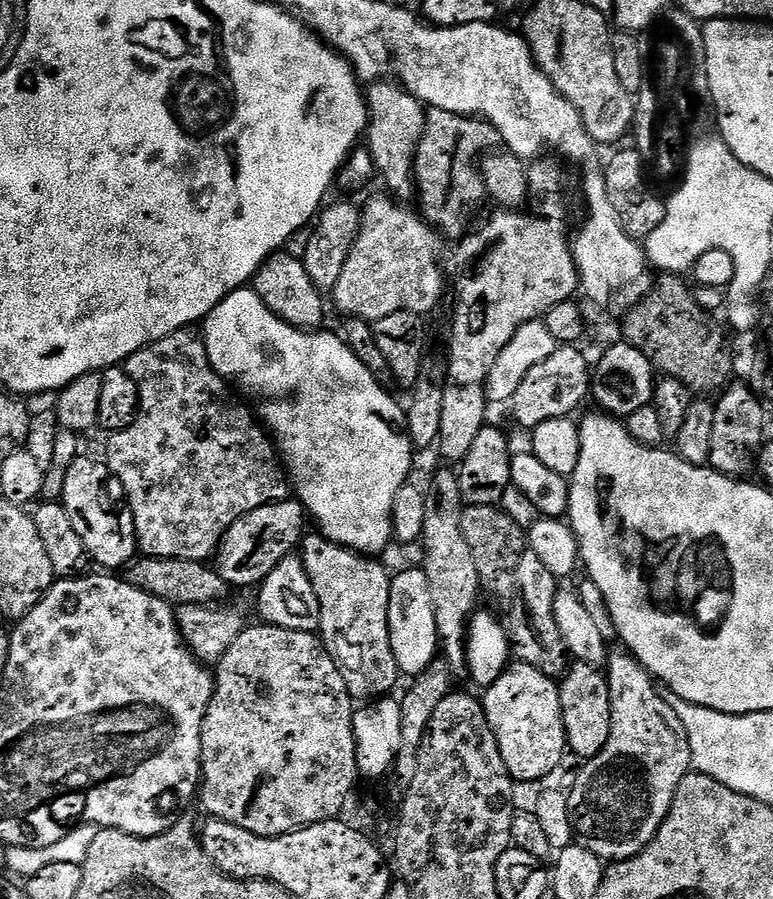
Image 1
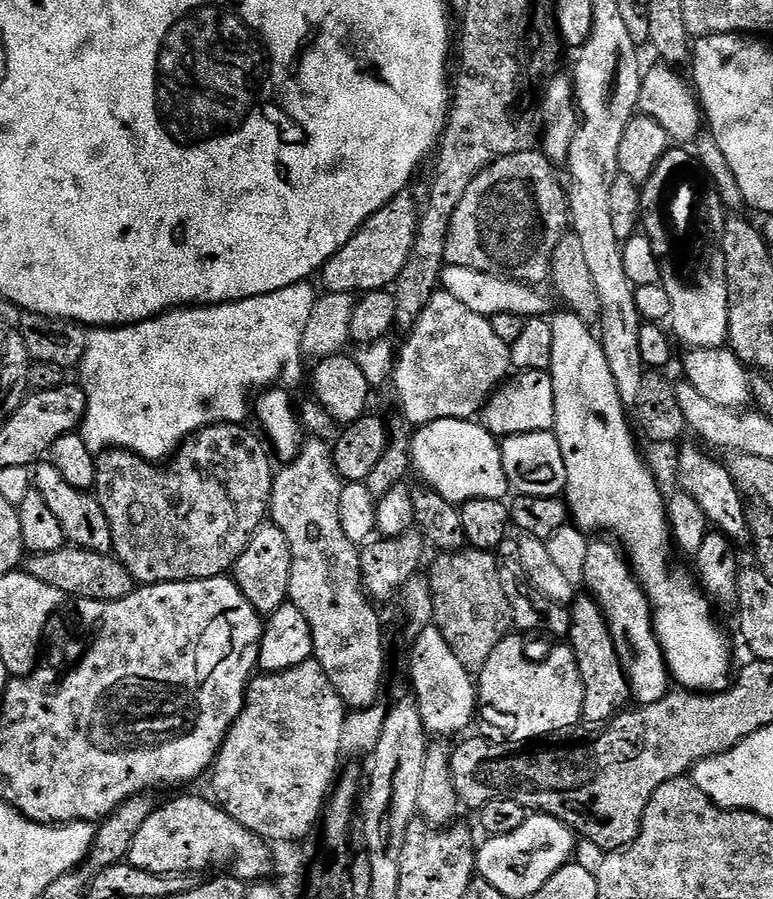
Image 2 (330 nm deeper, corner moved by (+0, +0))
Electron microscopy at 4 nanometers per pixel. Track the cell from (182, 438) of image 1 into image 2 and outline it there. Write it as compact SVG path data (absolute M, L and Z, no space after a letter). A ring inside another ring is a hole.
M211 424L209 428L203 428L195 436L188 437L163 466L157 466L151 460L143 460L141 456L136 456L132 452L123 450L109 450L97 459L94 495L109 520L113 536L111 551L116 559L124 563L126 570L137 585L169 584L179 580L205 580L206 578L214 578L215 576L231 573L235 569L238 558L246 550L246 546L251 542L253 534L260 529L261 524L265 523L272 504L273 457L266 447L265 441L259 435L257 436L244 424Z

